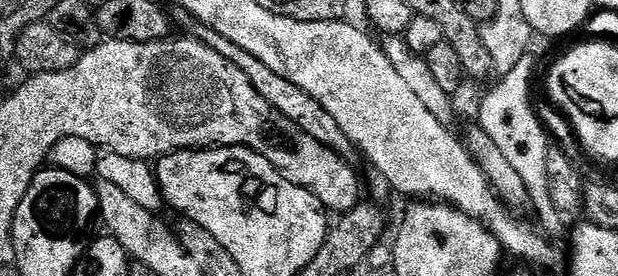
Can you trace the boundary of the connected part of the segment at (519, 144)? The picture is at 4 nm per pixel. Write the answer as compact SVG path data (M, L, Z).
M522 61L513 69L503 75L503 80L498 87L493 87L481 99L481 108L477 111L476 122L494 139L495 145L507 157L508 163L523 177L523 185L527 185L531 211L537 214L541 222L540 230L550 241L568 240L571 235L570 224L559 217L559 209L551 201L549 189L549 170L547 157L551 140L545 136L537 115L533 112L533 103L529 100L529 67L528 62Z

